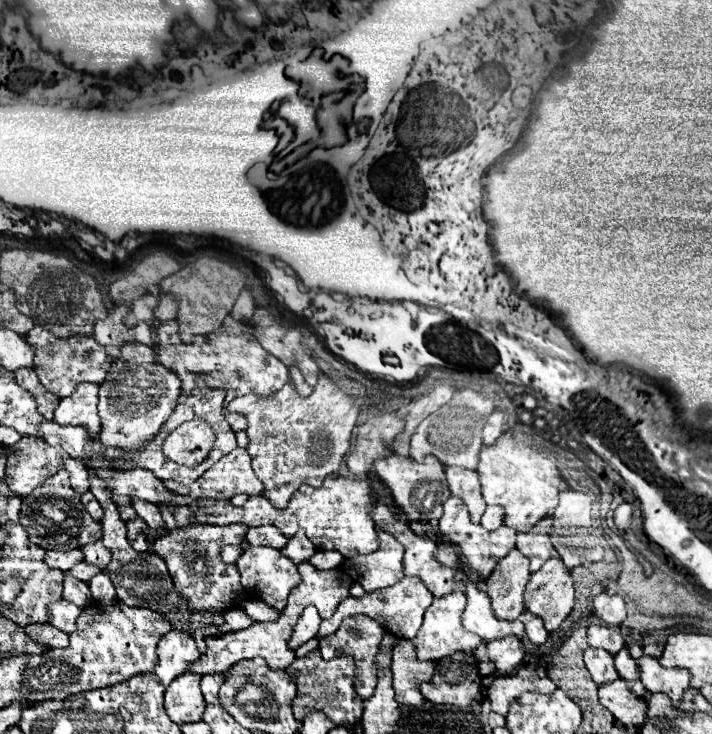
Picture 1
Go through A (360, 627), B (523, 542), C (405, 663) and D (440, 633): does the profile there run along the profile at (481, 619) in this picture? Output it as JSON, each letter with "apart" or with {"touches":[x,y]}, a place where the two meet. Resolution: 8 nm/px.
{"A":"apart","B":"apart","C":"apart","D":{"touches":[462,622]}}

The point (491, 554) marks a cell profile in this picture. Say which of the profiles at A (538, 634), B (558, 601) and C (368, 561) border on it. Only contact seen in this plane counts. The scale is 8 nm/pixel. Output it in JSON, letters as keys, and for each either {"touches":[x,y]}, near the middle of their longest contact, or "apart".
{"A":"apart","B":"apart","C":"apart"}

